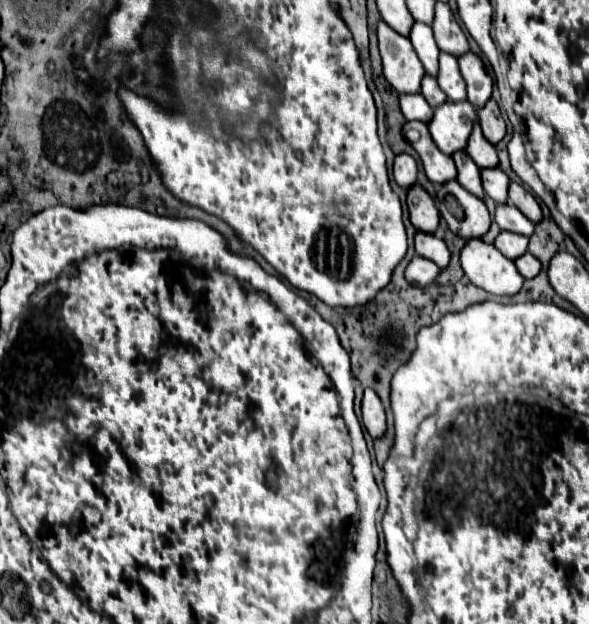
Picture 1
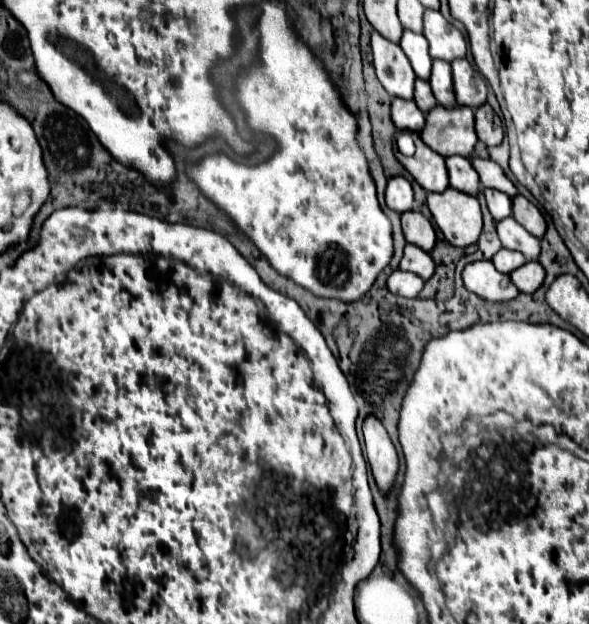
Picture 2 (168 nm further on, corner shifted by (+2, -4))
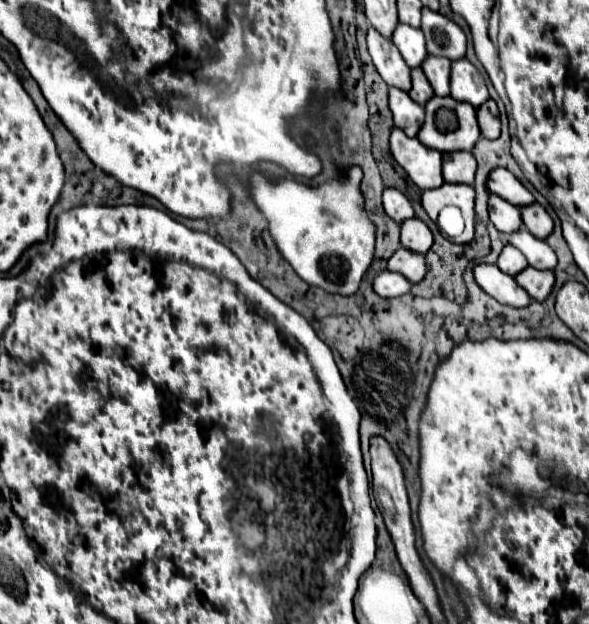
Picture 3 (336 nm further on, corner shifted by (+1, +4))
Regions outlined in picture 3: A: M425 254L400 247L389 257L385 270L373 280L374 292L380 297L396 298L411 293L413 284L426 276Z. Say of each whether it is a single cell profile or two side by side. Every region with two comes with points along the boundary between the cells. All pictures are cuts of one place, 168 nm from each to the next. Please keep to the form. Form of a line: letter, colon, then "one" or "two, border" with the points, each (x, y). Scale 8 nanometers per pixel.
A: two, border (386, 268), (400, 272), (412, 284)

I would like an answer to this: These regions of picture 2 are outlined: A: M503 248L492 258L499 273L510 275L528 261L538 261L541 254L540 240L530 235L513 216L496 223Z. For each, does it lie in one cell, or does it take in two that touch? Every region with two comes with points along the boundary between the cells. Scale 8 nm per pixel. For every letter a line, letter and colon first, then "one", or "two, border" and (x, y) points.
A: two, border (503, 248), (517, 250), (527, 261)

